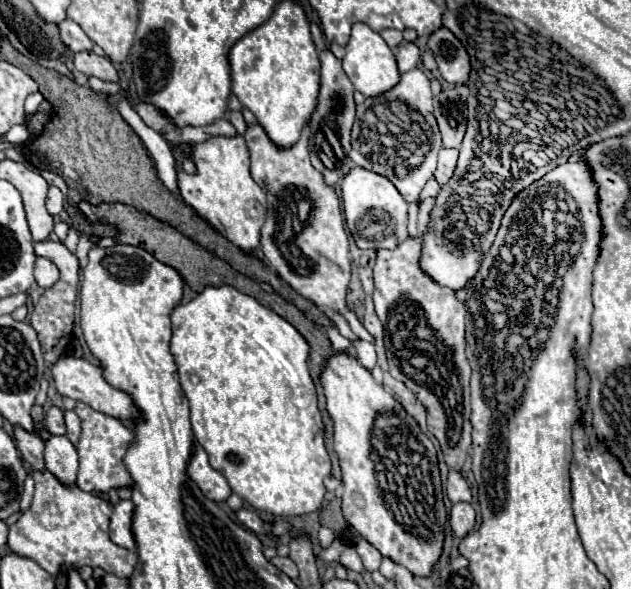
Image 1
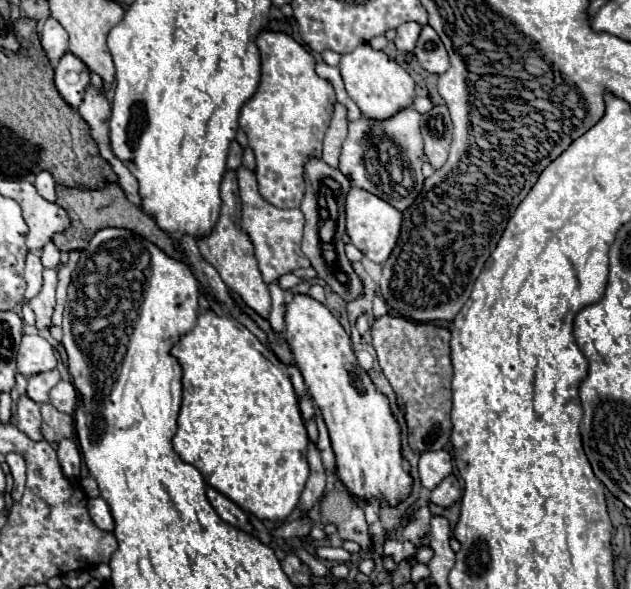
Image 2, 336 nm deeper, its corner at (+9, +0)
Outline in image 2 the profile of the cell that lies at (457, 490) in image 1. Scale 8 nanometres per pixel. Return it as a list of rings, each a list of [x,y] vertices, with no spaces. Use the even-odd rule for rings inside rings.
[[[448,451],[422,453],[420,463],[418,463],[418,471],[420,471],[422,485],[432,491],[432,489],[436,489],[436,485],[440,485],[440,481],[444,481],[444,477],[452,475],[452,471],[454,471],[452,457]]]

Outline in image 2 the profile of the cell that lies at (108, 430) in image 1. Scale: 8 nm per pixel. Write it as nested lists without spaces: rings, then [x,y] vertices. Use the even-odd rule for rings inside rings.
[[[60,381],[50,391],[50,403],[62,413],[74,413],[76,411],[76,401],[78,401],[78,393],[76,393],[76,389],[70,381]]]

